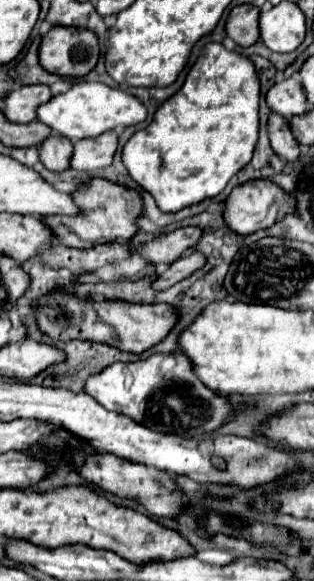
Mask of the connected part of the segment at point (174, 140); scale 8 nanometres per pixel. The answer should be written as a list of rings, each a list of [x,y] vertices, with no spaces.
[[[208,43],[202,57],[194,63],[194,67],[190,69],[188,77],[186,77],[186,83],[182,85],[182,89],[170,97],[154,115],[154,121],[142,129],[142,131],[136,131],[130,141],[124,145],[124,153],[122,153],[122,161],[130,173],[130,177],[134,181],[138,181],[148,193],[152,193],[152,197],[156,199],[156,205],[160,207],[160,211],[164,213],[176,213],[184,207],[190,207],[190,205],[196,205],[204,199],[212,199],[216,195],[220,195],[224,191],[224,187],[228,185],[228,181],[244,167],[250,163],[252,159],[252,153],[256,149],[256,143],[258,143],[258,129],[260,129],[260,119],[258,119],[258,109],[260,109],[260,79],[256,75],[256,69],[254,69],[254,63],[248,59],[248,57],[242,57],[240,53],[236,51],[228,51],[222,43]]]

